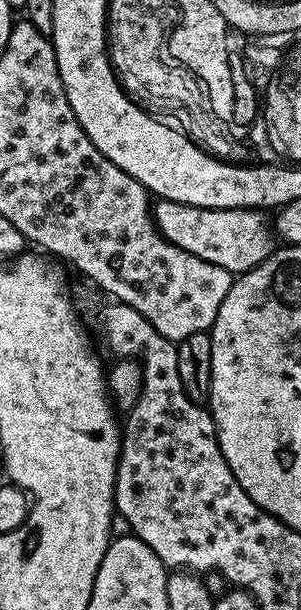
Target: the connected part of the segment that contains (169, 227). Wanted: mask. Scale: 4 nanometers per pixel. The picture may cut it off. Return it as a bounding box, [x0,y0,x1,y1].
[153,198,277,276]

